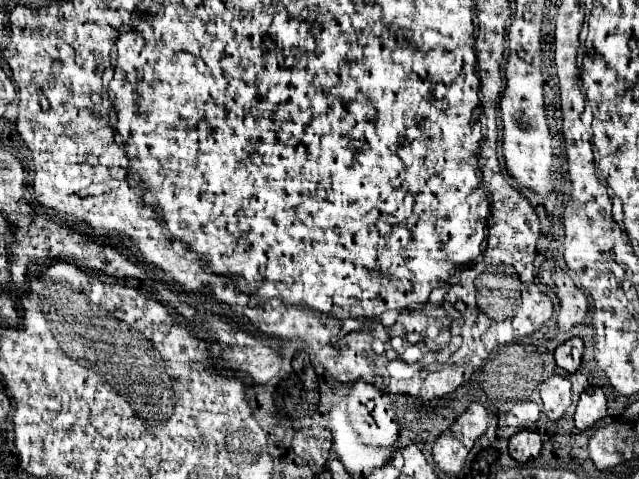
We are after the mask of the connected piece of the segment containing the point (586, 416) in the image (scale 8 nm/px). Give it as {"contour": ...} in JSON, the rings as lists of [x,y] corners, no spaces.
{"contour":[[[598,386],[584,390],[580,394],[580,400],[578,400],[578,406],[576,406],[576,414],[574,414],[576,428],[578,430],[586,430],[586,428],[590,428],[594,422],[598,422],[604,416],[606,416],[604,392]]]}

